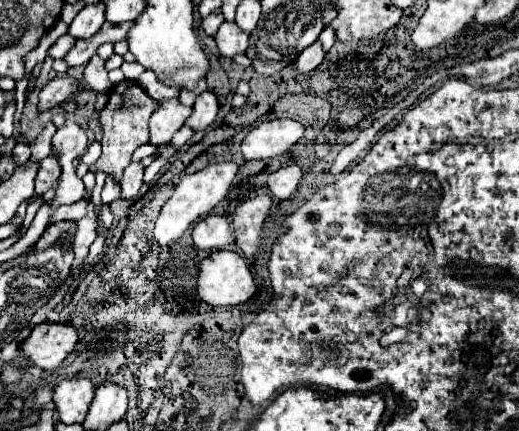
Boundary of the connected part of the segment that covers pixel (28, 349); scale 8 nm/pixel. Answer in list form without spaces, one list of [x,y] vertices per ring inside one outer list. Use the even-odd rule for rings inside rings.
[[[36,324],[18,348],[30,366],[54,370],[74,350],[76,342],[78,332],[70,324]]]

